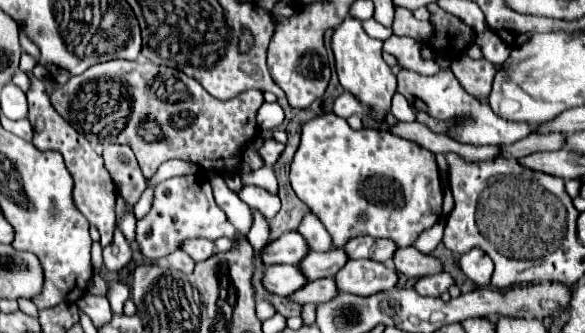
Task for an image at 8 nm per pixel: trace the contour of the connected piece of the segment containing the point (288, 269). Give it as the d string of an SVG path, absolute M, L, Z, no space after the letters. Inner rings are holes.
M290 264L268 266L262 276L262 286L268 292L274 292L278 296L290 296L304 284L306 284L306 278L302 276L302 272Z

